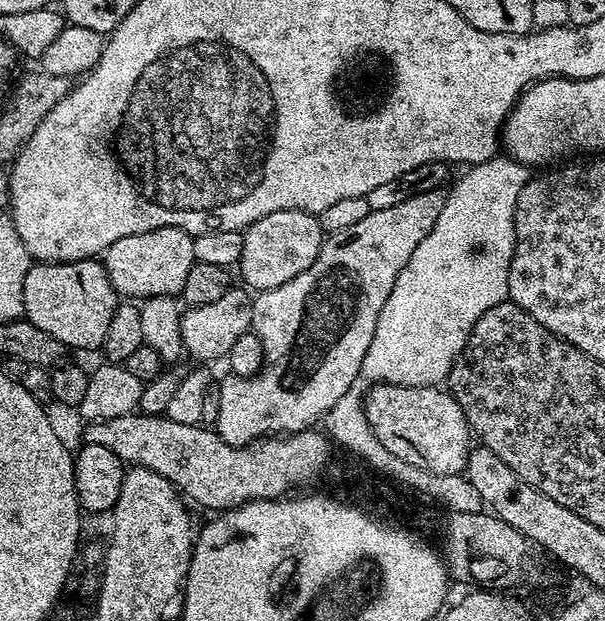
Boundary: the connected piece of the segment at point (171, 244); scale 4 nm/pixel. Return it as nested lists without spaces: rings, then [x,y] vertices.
[[[157,228],[151,232],[132,234],[112,242],[104,253],[106,273],[114,291],[122,298],[177,297],[194,263],[194,236],[183,228]]]

